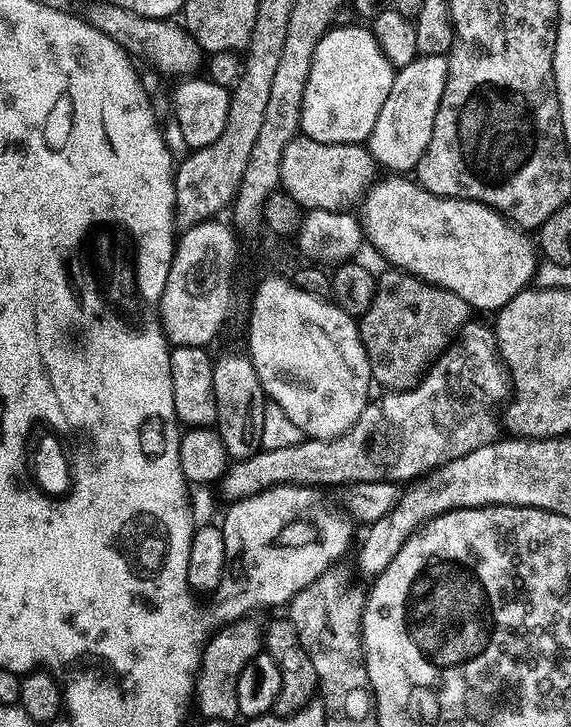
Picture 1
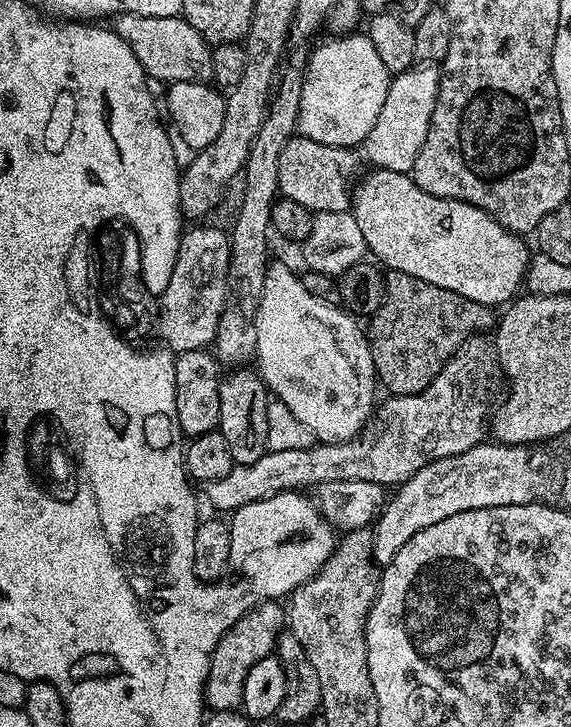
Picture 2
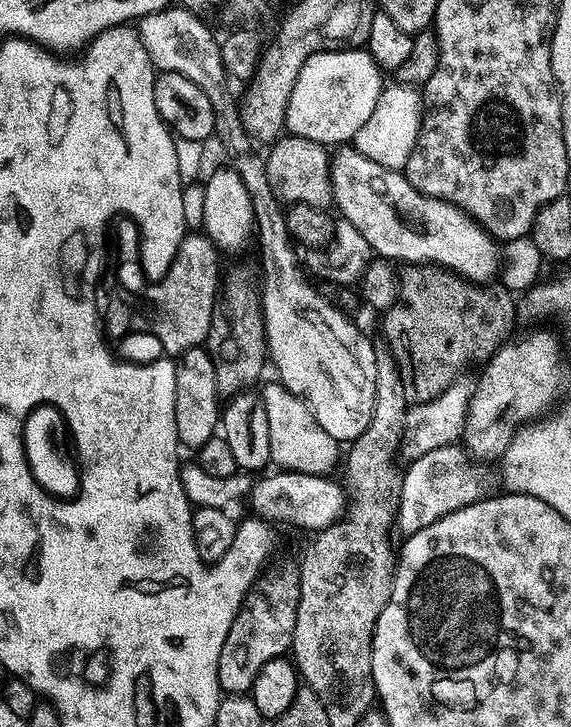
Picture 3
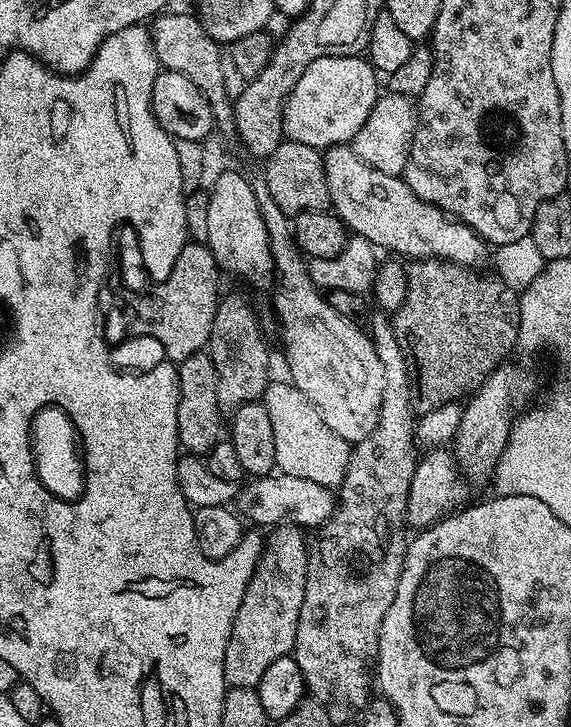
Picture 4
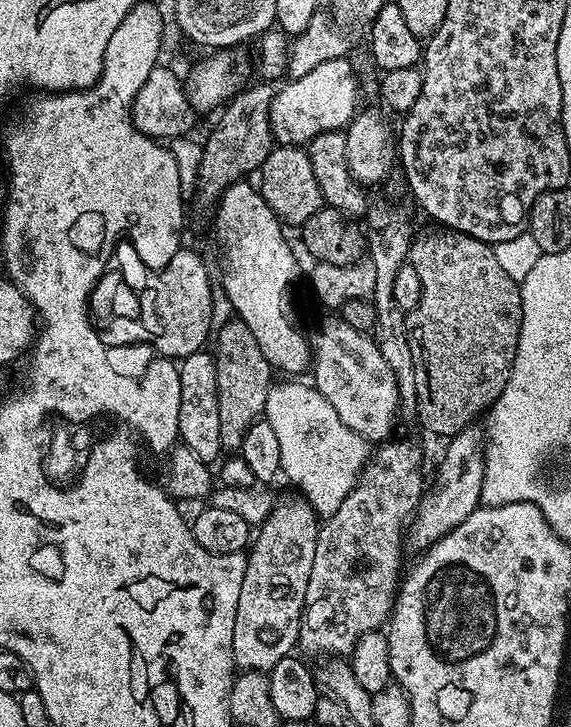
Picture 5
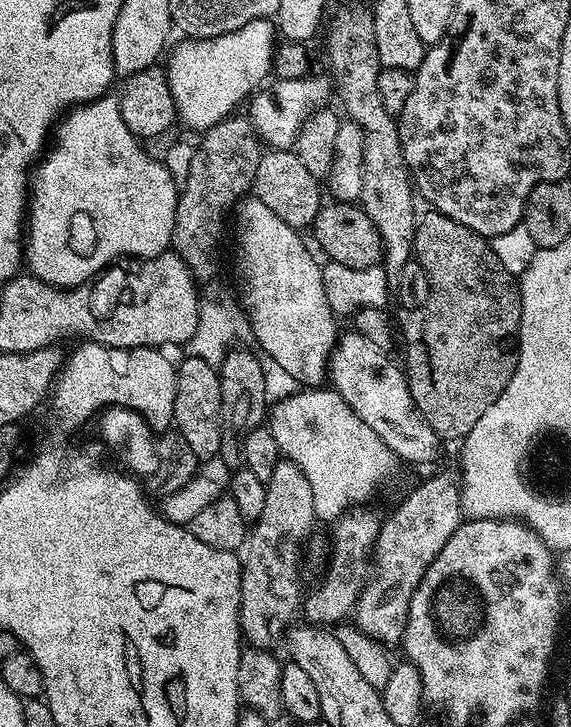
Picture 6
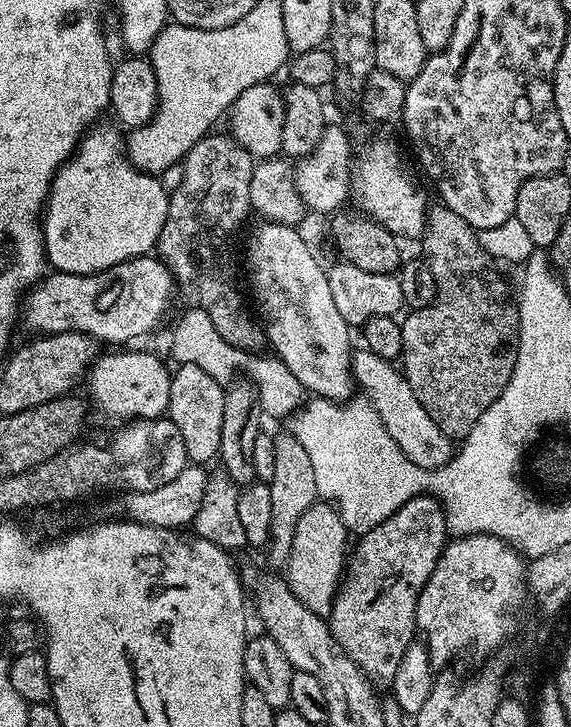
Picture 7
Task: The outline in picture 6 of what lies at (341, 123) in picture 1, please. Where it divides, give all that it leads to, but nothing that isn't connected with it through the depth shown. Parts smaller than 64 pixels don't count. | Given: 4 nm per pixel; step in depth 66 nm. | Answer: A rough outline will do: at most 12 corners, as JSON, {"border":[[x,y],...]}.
{"border":[[329,77],[277,79],[252,93],[246,115],[269,149],[291,149]]}

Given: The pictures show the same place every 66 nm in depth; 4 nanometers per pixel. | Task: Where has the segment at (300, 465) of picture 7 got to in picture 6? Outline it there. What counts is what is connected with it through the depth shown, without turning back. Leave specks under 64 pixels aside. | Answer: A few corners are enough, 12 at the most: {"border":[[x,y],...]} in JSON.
{"border":[[281,458],[242,549],[240,631],[268,650],[301,611],[314,490]]}

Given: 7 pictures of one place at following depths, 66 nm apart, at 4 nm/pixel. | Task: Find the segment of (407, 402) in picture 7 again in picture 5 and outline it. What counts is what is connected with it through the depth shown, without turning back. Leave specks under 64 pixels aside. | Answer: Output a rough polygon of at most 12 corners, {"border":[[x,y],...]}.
{"border":[[333,318],[311,379],[369,442],[393,435],[394,374],[369,333]]}

